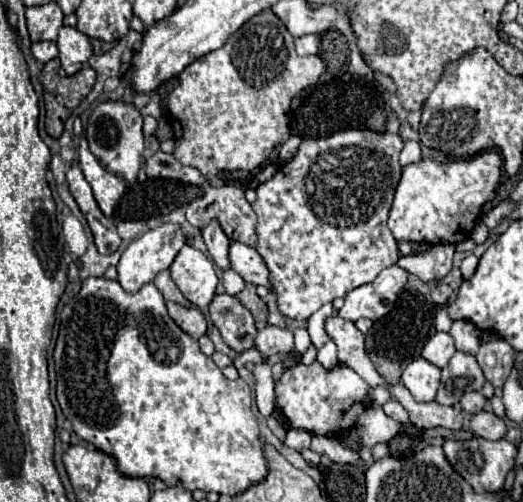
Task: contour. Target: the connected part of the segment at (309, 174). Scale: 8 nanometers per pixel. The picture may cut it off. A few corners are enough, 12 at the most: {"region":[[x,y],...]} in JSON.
{"region":[[399,134],[305,138],[259,184],[287,318],[397,262]]}

